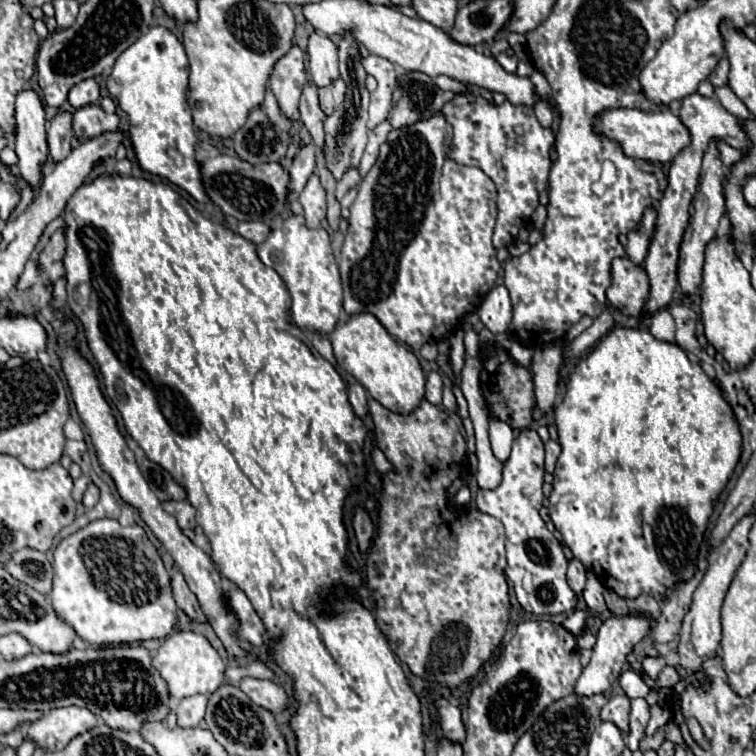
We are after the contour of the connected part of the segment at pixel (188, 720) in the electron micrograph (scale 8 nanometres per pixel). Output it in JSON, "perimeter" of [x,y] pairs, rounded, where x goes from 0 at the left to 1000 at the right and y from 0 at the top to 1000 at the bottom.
{"perimeter":[[[259,918],[251,923],[243,923],[235,937],[233,937],[233,947],[235,947],[235,958],[241,963],[257,963],[265,958],[265,952],[270,950],[272,942],[272,929],[275,923],[270,918]]]}

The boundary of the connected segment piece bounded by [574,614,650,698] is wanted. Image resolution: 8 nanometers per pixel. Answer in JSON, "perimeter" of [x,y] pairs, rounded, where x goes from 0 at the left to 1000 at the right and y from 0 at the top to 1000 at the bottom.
{"perimeter":[[[810,815],[804,817],[791,836],[791,847],[783,862],[783,870],[778,876],[778,881],[770,886],[767,897],[759,905],[759,921],[788,921],[788,918],[799,918],[807,913],[810,902],[823,892],[823,881],[828,876],[828,868],[836,862],[839,852],[849,847],[852,839],[860,836],[860,823],[849,815]]]}

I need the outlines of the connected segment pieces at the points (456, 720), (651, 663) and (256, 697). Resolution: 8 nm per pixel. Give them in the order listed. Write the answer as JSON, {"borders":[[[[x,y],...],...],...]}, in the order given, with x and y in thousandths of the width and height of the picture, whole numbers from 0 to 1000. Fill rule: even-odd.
{"borders":[[[[587,923],[579,926],[579,937],[582,937],[582,947],[585,947],[587,976],[593,976],[598,981],[614,981],[616,963],[614,963],[611,950],[608,950],[608,937],[603,937],[601,931],[595,931]]],[[[854,868],[854,870],[849,873],[849,882],[857,892],[860,892],[860,897],[862,897],[862,899],[868,899],[870,889],[873,889],[873,886],[876,886],[876,884],[878,884],[880,880],[880,872],[876,868]],[[868,878],[870,878],[870,881],[868,881]]],[[[320,897],[317,899],[317,913],[331,921],[336,931],[344,931],[347,937],[357,942],[370,942],[381,931],[378,915],[365,907],[357,899],[339,899],[339,897]]]]}

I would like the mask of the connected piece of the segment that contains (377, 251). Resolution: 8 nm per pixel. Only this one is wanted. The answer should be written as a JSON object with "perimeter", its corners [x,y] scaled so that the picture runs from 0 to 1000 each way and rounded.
{"perimeter":[[[585,148],[566,159],[556,159],[540,169],[519,172],[513,177],[513,185],[503,193],[500,212],[495,214],[495,220],[479,238],[474,259],[463,272],[463,280],[466,280],[463,302],[458,307],[452,339],[450,339],[450,362],[452,362],[452,378],[455,378],[458,415],[471,415],[471,413],[495,415],[505,426],[505,431],[516,439],[516,444],[540,455],[548,463],[553,463],[563,452],[593,450],[598,444],[598,439],[603,434],[608,434],[614,418],[635,405],[640,392],[653,378],[653,373],[659,368],[659,357],[661,357],[661,349],[656,344],[656,331],[651,325],[651,304],[656,296],[656,246],[651,243],[651,238],[646,238],[646,233],[640,233],[640,228],[635,228],[635,222],[611,220],[611,217],[603,217],[601,212],[595,212],[593,209],[595,206],[595,185],[598,185],[598,169],[587,159]]]}

